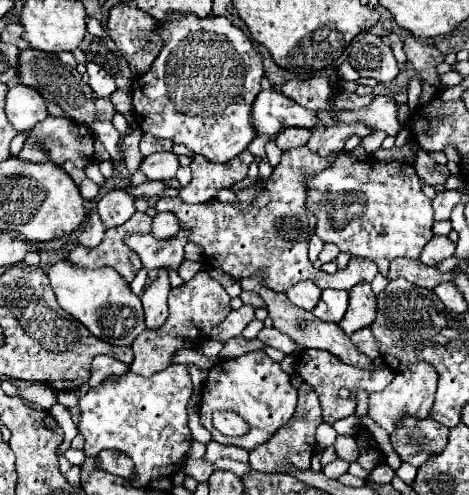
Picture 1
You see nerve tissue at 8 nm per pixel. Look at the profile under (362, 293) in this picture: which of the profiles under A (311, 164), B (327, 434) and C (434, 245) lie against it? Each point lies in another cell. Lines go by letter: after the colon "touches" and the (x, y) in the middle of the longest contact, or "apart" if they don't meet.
A: touches (359, 283)
B: apart
C: apart

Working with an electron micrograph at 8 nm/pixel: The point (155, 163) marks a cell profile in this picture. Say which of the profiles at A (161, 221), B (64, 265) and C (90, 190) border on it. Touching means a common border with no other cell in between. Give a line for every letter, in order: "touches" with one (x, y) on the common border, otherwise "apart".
A: apart
B: apart
C: apart

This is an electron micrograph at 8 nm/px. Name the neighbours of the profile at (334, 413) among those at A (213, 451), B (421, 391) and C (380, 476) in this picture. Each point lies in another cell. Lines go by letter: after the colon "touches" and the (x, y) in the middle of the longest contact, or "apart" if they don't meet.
A: apart
B: touches (385, 386)
C: apart

